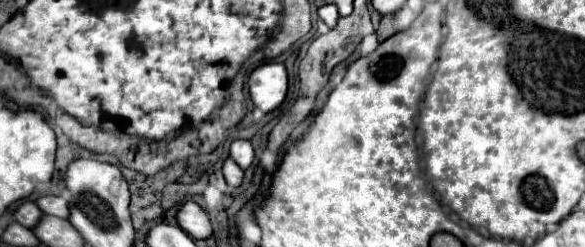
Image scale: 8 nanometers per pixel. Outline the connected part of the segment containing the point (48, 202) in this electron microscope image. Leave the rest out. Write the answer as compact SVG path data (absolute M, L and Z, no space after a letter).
M47 195L47 197L41 197L37 201L37 205L47 215L55 215L55 217L61 217L61 219L67 219L69 217L69 201L65 197Z

